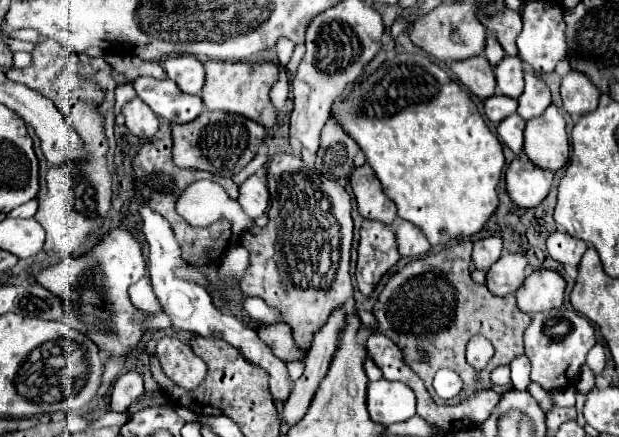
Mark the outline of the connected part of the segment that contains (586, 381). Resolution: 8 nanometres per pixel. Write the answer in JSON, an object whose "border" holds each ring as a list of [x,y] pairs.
{"border":[[[587,364],[581,366],[579,376],[577,376],[577,380],[575,380],[575,386],[577,386],[579,392],[583,392],[583,394],[587,394],[587,392],[595,386],[595,372],[593,372]]]}

